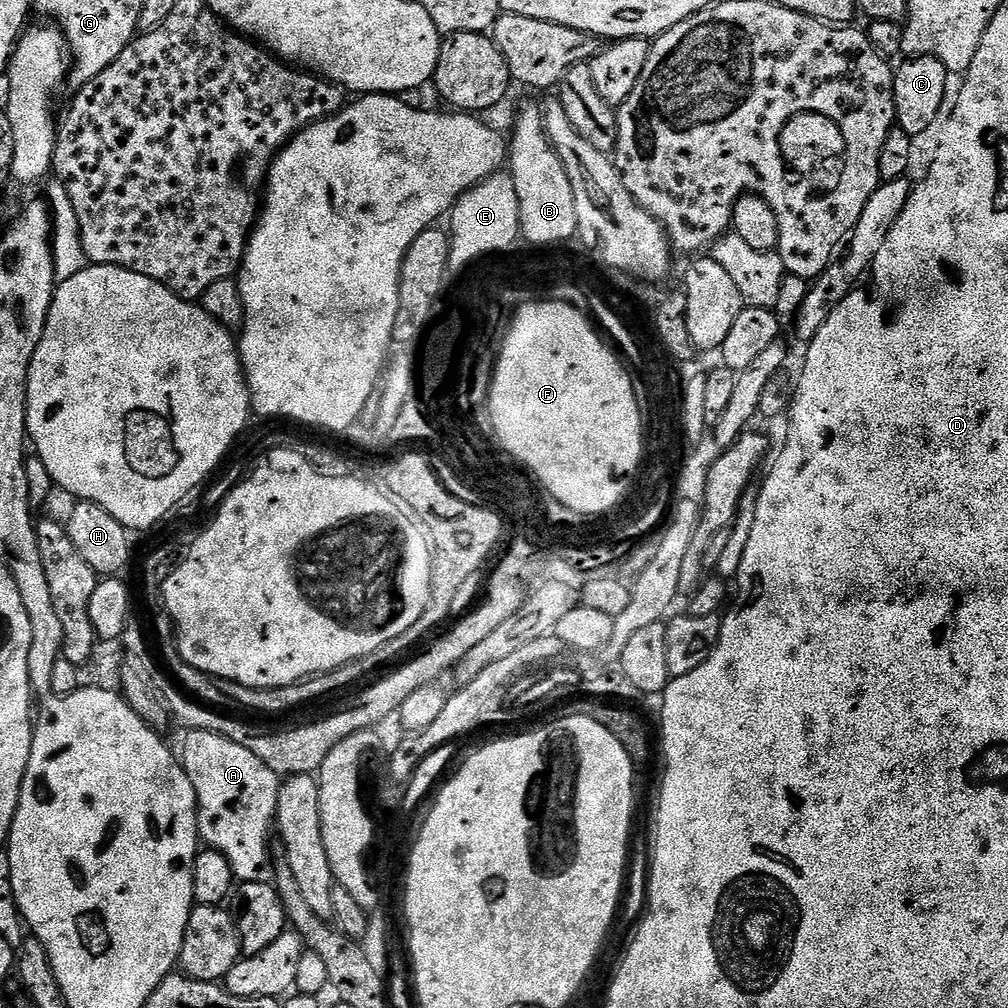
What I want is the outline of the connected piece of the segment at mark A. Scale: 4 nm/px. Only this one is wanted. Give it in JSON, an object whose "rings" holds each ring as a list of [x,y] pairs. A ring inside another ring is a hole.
{"rings":[[[194,729],[189,731],[184,737],[184,749],[179,749],[178,759],[184,765],[186,774],[190,778],[190,786],[194,786],[194,794],[196,795],[196,821],[198,822],[198,830],[200,831],[201,841],[207,847],[218,850],[226,858],[226,862],[230,862],[230,870],[233,877],[237,881],[249,884],[250,882],[268,882],[273,879],[272,862],[270,859],[270,843],[268,844],[268,835],[273,835],[274,821],[276,818],[276,807],[278,806],[278,794],[280,793],[281,777],[274,774],[274,770],[270,770],[270,766],[266,766],[266,762],[262,762],[262,758],[257,758],[255,754],[250,754],[250,750],[246,750],[245,745],[239,745],[238,742],[231,741],[230,738],[224,737],[222,734],[211,732],[210,730]]]}

